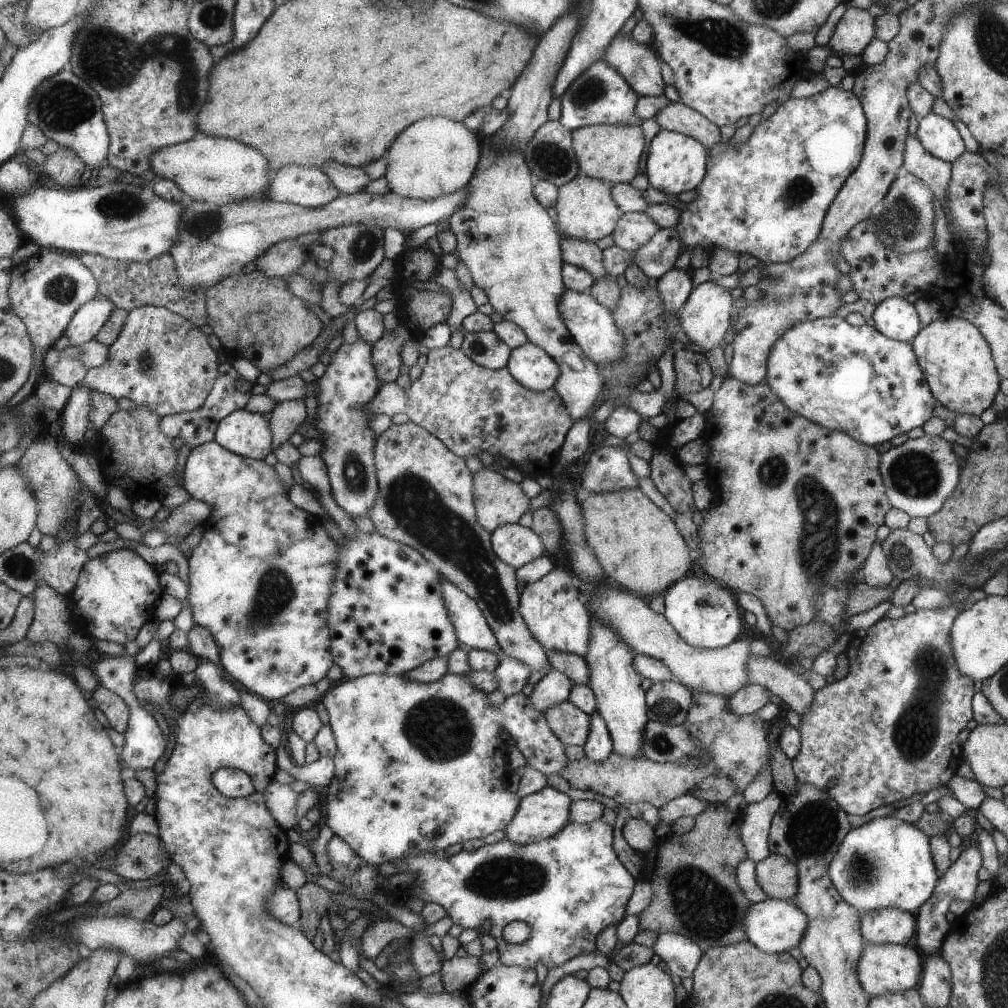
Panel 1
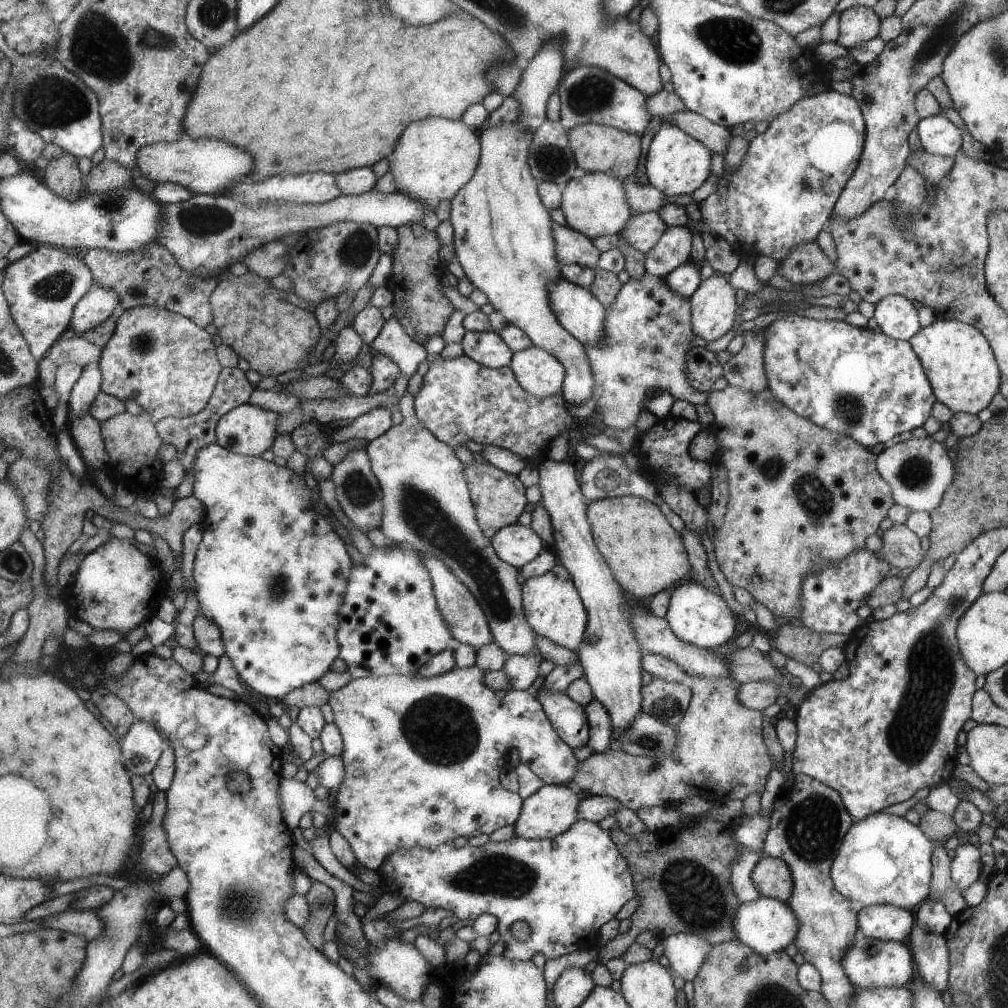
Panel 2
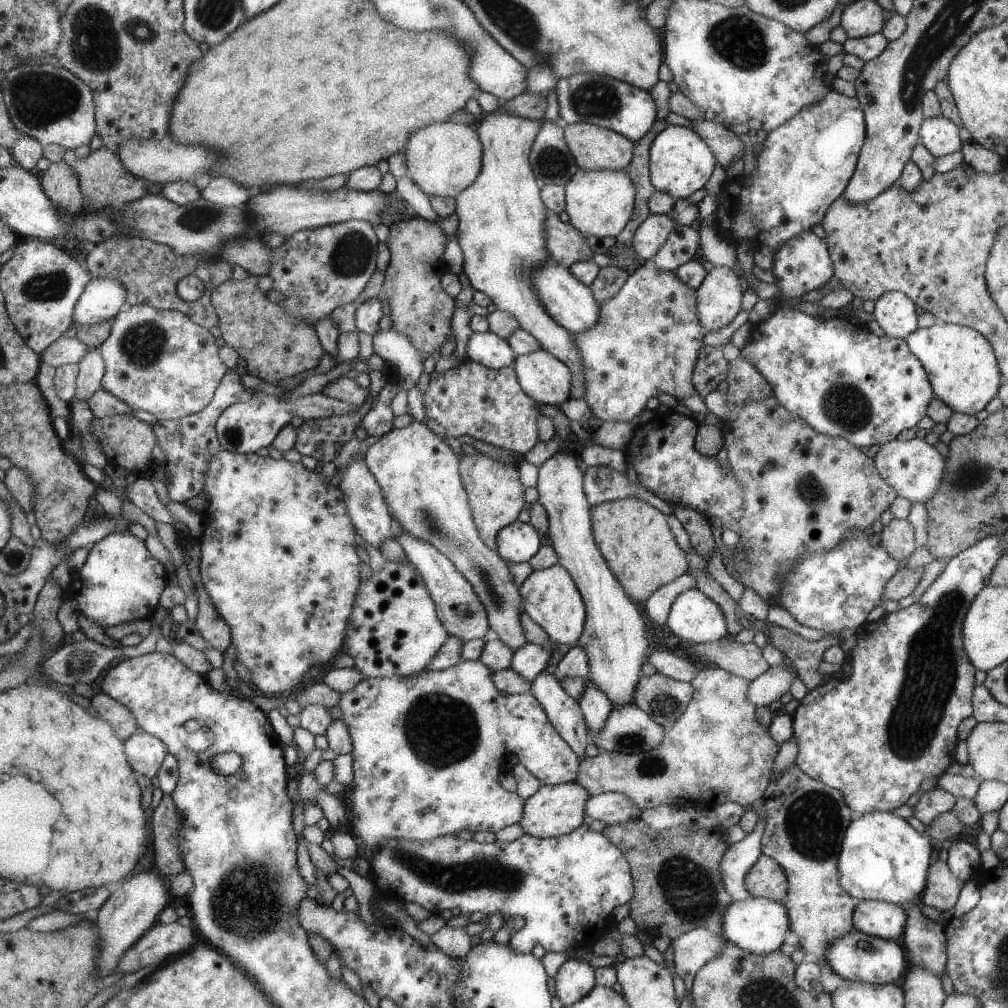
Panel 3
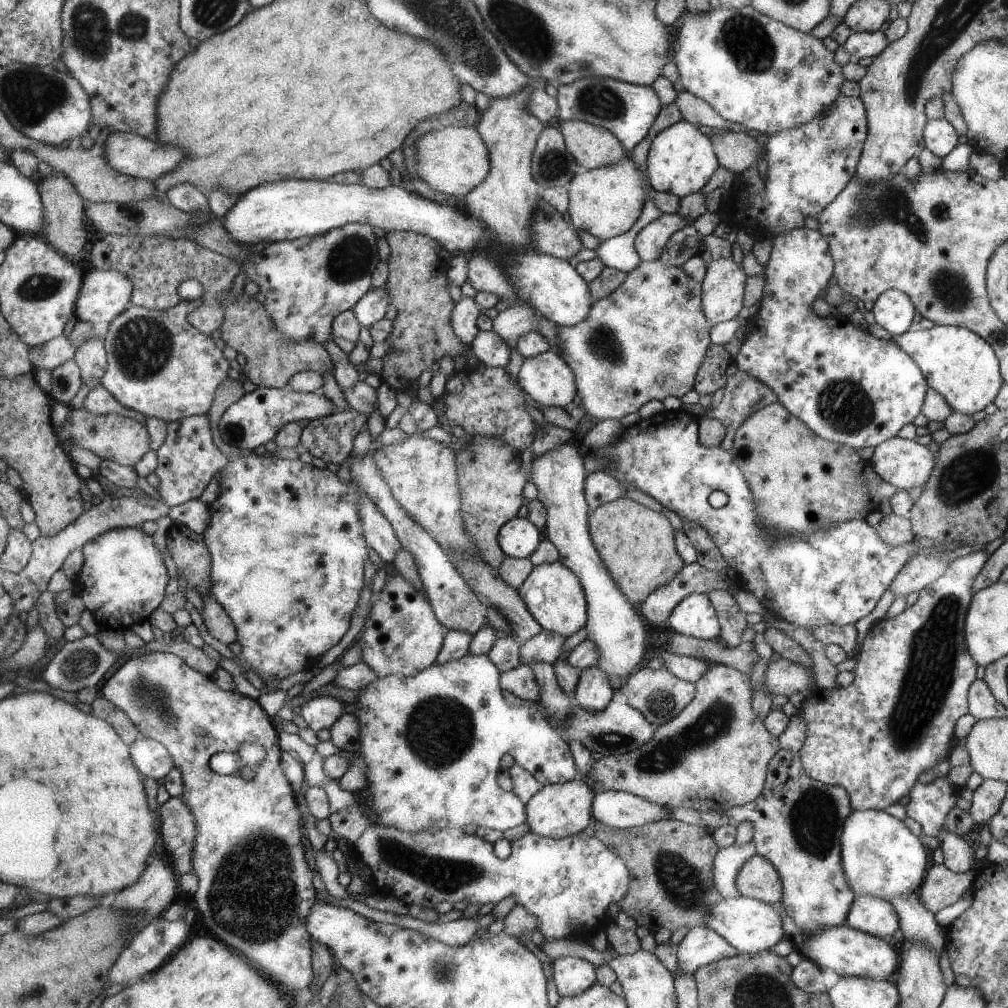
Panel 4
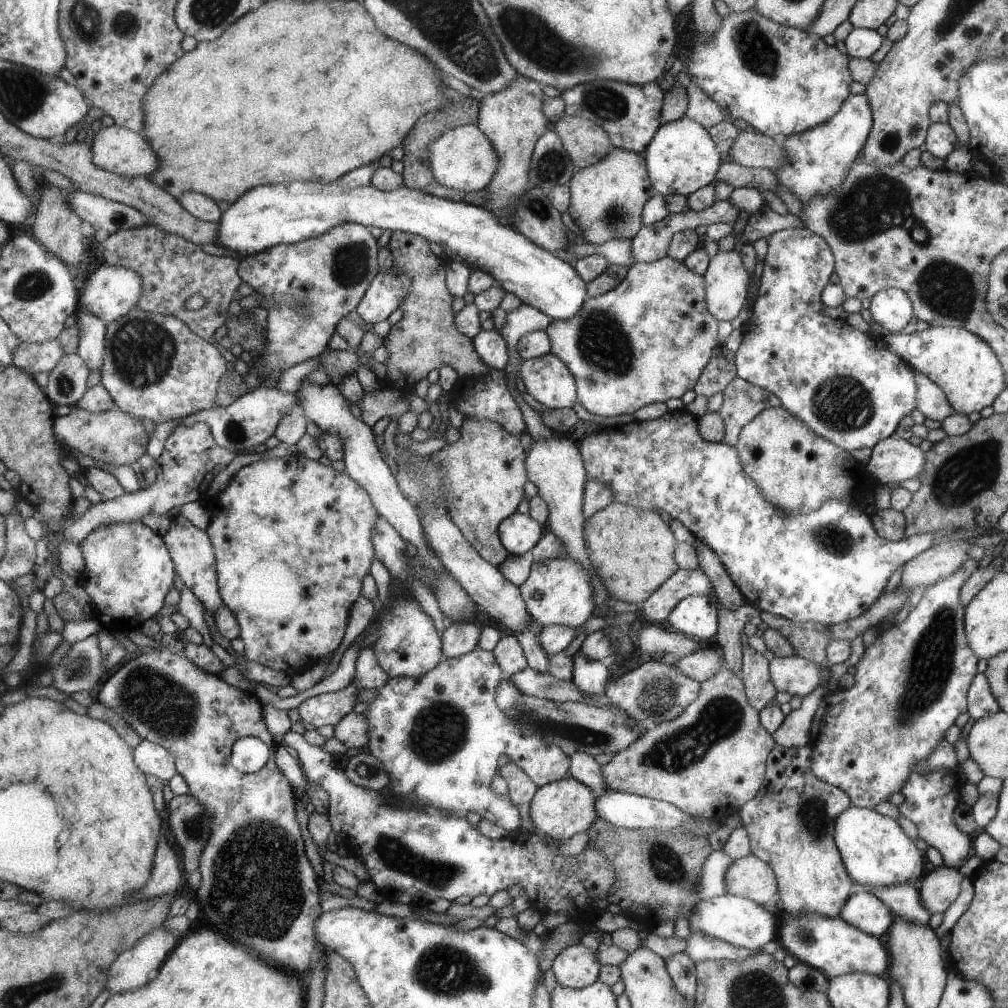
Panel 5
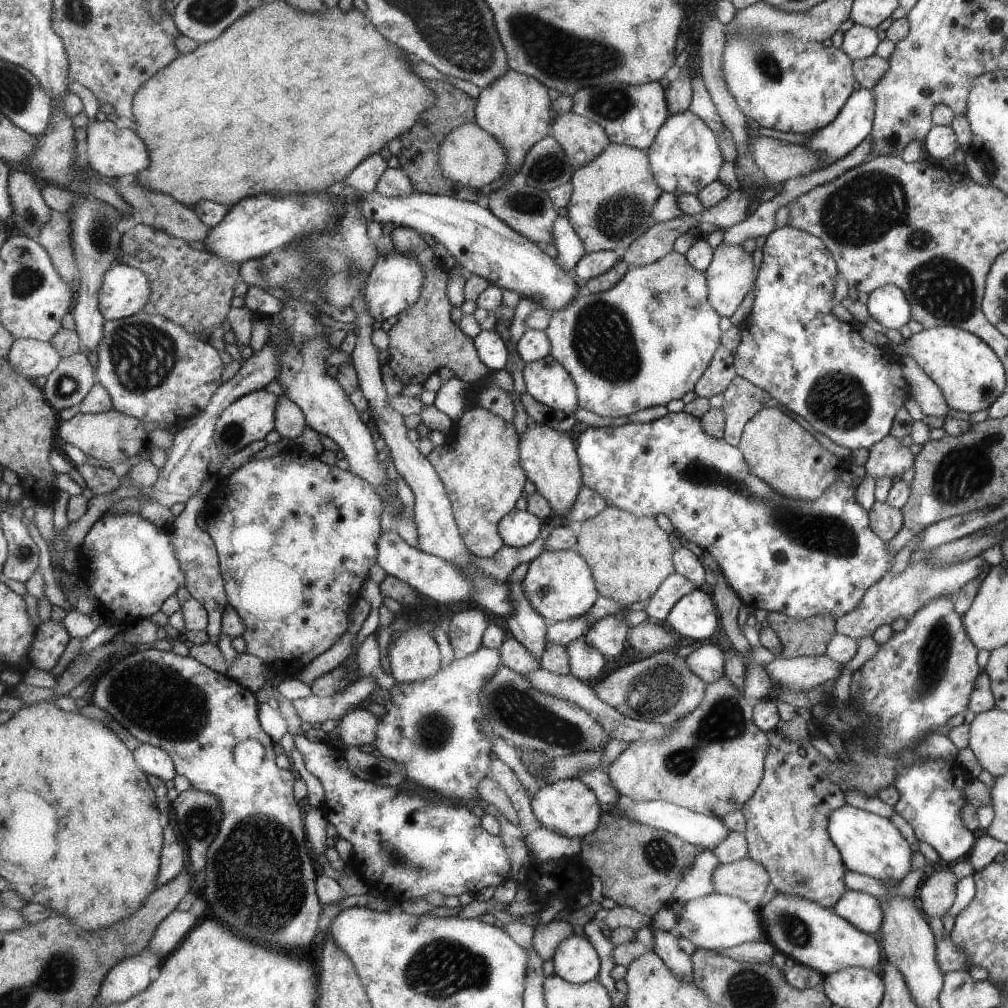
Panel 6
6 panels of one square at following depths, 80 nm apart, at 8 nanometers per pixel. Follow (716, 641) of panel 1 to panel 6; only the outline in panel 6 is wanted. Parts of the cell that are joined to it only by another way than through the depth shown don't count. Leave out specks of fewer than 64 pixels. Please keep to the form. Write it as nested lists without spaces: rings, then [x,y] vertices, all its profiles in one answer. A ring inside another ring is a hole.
[[[695,587],[677,600],[664,619],[683,641],[708,642],[709,636],[717,628],[715,612],[716,607],[708,589]]]

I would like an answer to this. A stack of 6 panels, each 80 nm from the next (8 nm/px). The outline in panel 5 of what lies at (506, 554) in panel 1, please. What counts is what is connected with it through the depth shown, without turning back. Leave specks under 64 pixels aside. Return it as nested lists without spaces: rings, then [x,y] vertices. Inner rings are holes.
[[[514,512],[500,524],[500,537],[511,555],[530,555],[541,538],[541,526],[529,512]]]

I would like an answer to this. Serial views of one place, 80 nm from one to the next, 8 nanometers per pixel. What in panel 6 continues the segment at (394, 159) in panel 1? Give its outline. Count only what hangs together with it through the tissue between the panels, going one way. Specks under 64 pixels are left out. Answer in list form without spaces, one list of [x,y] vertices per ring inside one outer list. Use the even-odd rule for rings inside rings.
[[[469,122],[457,127],[444,140],[440,148],[440,163],[446,177],[483,190],[506,172],[508,152],[493,133],[485,130],[478,122]]]

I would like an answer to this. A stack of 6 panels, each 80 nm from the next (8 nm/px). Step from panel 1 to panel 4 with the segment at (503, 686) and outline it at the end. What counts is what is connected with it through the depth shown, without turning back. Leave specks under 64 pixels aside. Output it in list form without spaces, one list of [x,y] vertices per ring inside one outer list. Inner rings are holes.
[[[541,629],[537,636],[522,644],[522,664],[531,668],[536,662],[546,662],[550,665],[557,659],[567,636],[555,631]]]

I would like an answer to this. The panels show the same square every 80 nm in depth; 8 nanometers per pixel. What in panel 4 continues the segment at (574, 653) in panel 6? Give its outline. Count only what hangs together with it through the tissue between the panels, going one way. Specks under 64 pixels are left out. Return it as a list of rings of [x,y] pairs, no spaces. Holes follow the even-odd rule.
[[[597,665],[579,670],[578,681],[572,694],[571,704],[579,705],[588,711],[600,711],[614,699],[608,678]]]

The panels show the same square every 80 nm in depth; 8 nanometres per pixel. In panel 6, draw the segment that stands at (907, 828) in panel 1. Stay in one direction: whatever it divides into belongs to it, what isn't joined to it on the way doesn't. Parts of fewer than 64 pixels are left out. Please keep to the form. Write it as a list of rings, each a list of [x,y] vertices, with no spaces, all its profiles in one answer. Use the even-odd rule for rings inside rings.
[[[845,803],[829,816],[827,826],[833,846],[840,851],[844,868],[883,881],[900,881],[911,871],[911,850],[888,818],[869,814]]]

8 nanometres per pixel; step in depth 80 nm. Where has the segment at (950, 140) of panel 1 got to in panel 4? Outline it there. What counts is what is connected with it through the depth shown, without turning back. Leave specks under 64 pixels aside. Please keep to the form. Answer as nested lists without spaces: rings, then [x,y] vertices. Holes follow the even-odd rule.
[[[945,117],[928,119],[924,126],[924,148],[928,148],[936,157],[943,158],[957,146],[958,134]]]

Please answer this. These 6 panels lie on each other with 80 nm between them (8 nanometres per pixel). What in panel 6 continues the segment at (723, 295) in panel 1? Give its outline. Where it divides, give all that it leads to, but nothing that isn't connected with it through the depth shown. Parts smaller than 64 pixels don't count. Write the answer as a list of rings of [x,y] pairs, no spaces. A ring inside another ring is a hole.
[[[719,243],[712,250],[710,263],[704,272],[707,274],[708,300],[719,316],[727,318],[735,312],[743,296],[753,288],[753,280],[756,280],[751,254],[738,244]]]

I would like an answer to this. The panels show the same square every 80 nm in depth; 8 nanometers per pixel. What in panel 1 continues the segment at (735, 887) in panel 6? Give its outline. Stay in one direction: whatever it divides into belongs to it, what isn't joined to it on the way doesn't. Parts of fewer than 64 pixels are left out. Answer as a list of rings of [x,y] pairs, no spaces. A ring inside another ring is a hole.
[[[769,853],[754,866],[761,890],[772,899],[791,900],[797,890],[795,865],[783,855]]]

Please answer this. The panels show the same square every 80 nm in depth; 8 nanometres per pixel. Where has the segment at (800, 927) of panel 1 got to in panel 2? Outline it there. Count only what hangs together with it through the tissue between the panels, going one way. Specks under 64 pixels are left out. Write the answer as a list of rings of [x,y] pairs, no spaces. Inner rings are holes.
[[[759,897],[740,904],[735,914],[733,930],[735,930],[734,938],[739,942],[746,944],[757,954],[769,955],[785,948],[795,940],[799,930],[799,918],[795,916],[786,902],[769,897]]]

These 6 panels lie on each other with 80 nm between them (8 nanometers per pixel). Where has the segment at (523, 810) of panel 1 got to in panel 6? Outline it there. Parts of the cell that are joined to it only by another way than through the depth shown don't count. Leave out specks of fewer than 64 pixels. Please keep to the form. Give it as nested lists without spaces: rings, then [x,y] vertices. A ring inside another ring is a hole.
[[[578,778],[559,779],[548,785],[539,785],[533,796],[532,807],[538,821],[547,830],[561,836],[579,838],[595,830],[603,811],[596,793]]]

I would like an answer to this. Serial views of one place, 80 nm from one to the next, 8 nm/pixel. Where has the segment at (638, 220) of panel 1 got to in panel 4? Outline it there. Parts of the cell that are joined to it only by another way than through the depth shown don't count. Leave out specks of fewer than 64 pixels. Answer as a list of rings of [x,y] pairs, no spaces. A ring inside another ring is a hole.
[[[676,212],[661,213],[655,220],[641,227],[634,238],[634,247],[640,260],[654,261],[659,259],[664,242],[669,238],[669,235],[692,223]]]

